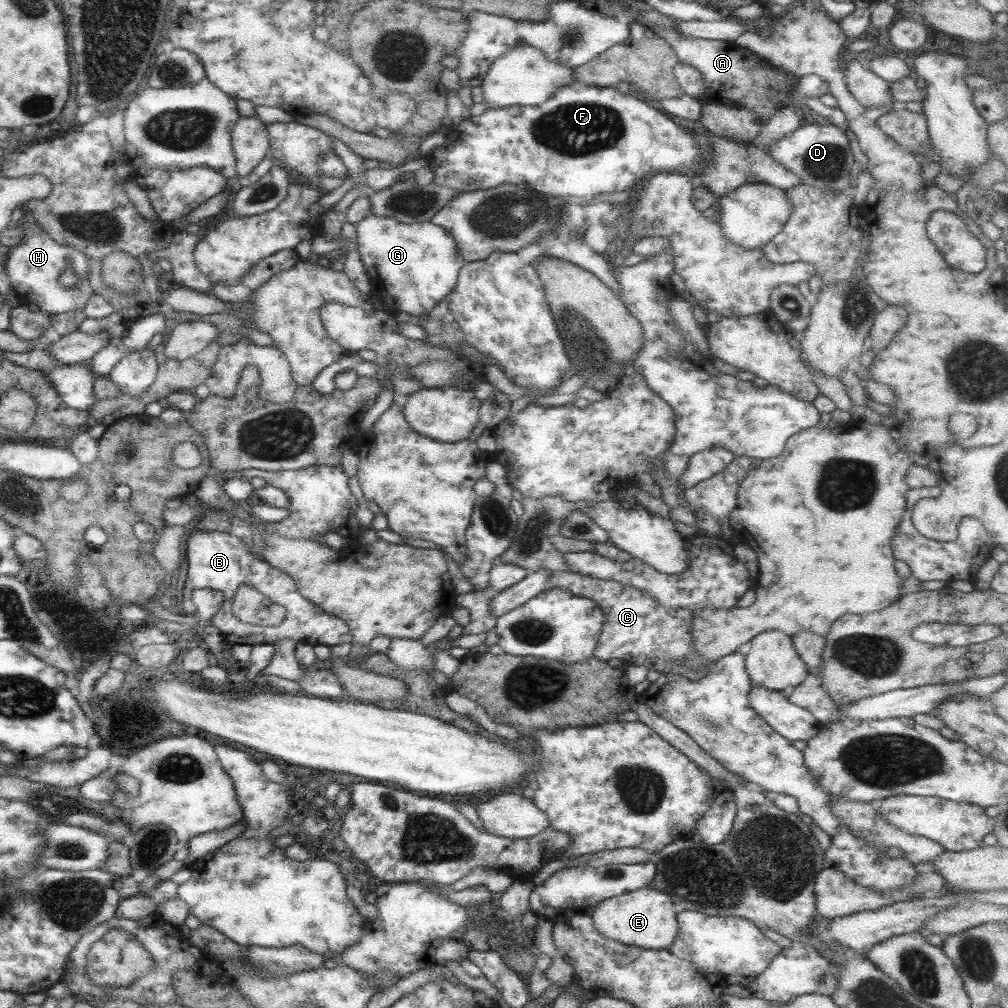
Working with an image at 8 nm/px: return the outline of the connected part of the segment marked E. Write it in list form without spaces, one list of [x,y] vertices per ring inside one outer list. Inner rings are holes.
[[[649,886],[602,900],[588,913],[597,934],[625,946],[651,951],[663,950],[673,942],[677,932],[677,912],[673,908],[673,901],[665,893]]]

